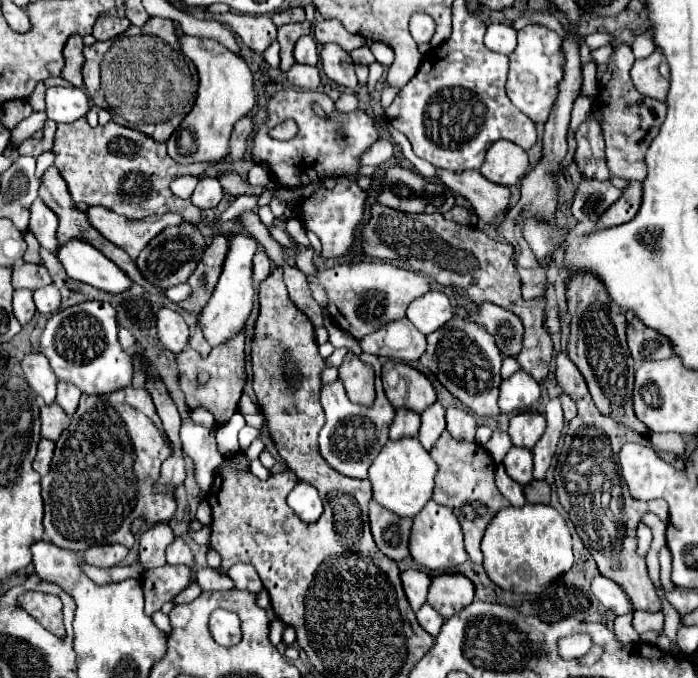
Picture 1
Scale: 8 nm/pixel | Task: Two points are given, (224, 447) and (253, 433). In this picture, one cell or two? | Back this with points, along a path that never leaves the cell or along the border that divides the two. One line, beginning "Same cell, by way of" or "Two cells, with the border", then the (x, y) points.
Two cells, with the border (240, 450), (240, 445), (238, 443), (238, 433), (246, 425)

